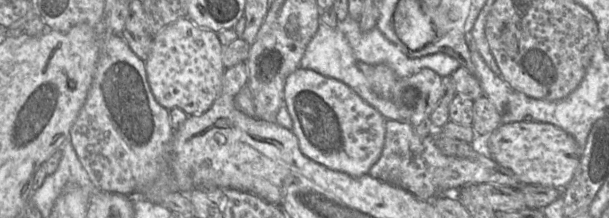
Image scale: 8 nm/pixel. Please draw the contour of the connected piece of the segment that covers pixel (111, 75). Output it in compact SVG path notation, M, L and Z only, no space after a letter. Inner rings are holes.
M109 30L103 31L100 34L100 53L97 61L94 77L88 91L86 100L80 109L80 112L71 127L70 141L78 156L82 167L86 171L90 181L93 183L97 191L104 191L109 193L117 193L119 195L131 195L131 194L143 194L146 190L159 180L162 176L167 176L169 172L169 160L170 160L170 145L172 142L174 130L170 125L169 110L162 107L154 98L150 89L145 62L141 60L128 46L126 41L117 34L110 32Z

